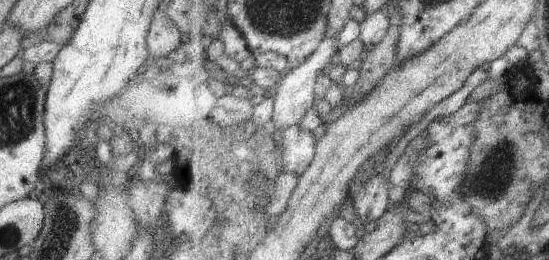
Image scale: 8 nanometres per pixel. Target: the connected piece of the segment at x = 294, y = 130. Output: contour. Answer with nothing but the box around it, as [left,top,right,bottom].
[281,125,317,177]

